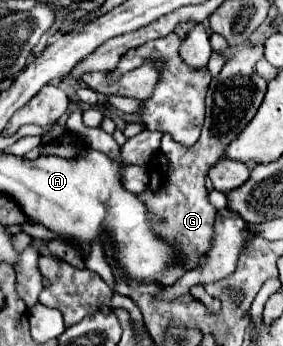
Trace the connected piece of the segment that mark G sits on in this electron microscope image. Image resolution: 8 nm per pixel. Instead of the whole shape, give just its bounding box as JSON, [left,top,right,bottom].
[141,46,267,284]

